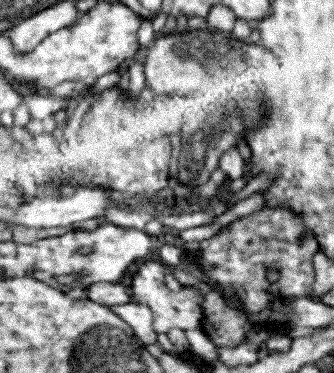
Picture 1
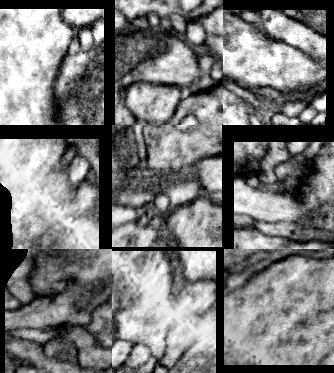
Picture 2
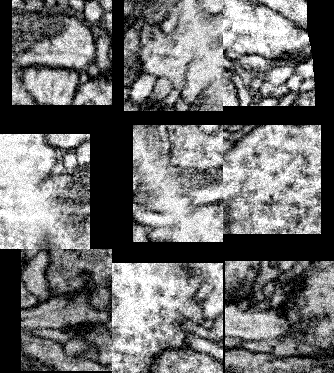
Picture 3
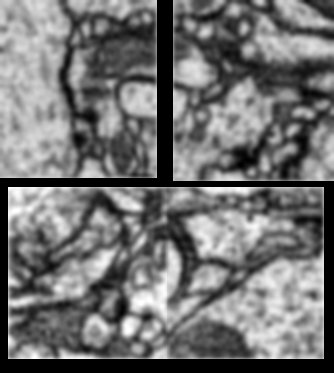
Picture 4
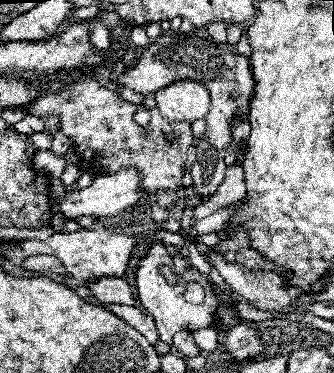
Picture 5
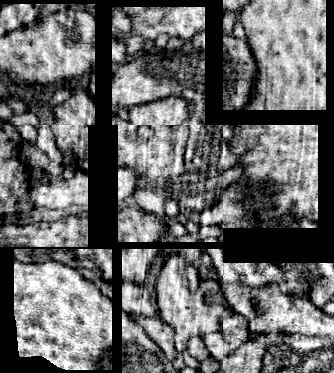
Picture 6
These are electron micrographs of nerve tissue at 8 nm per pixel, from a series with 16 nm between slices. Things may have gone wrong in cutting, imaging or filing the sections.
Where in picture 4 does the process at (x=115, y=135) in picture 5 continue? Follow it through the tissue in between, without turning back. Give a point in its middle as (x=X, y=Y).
(x=237, y=124)

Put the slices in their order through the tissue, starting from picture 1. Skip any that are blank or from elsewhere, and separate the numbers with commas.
1, 3, 2, 6, 4, 5

